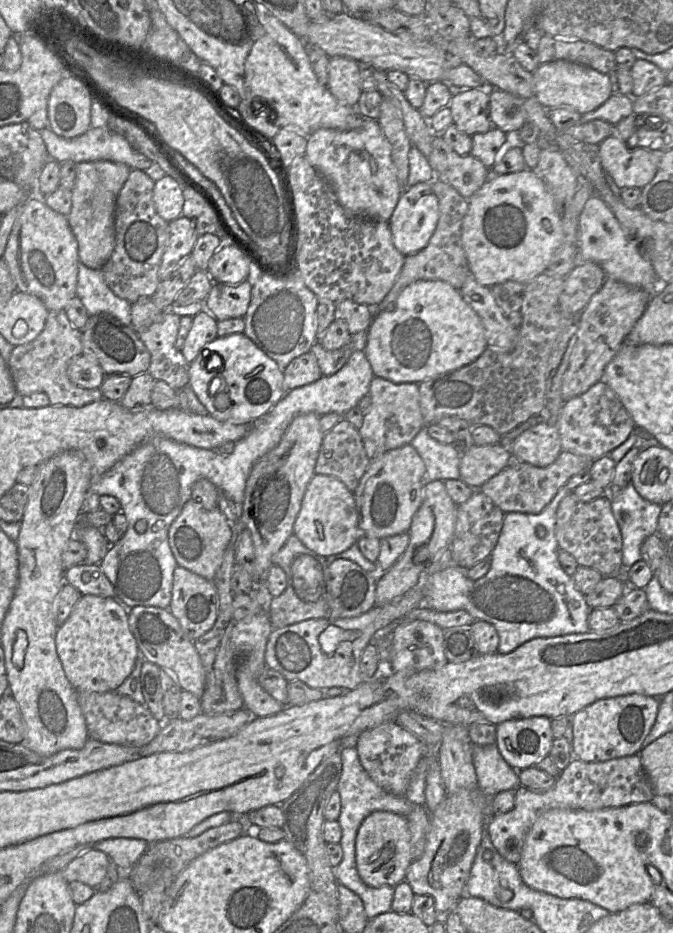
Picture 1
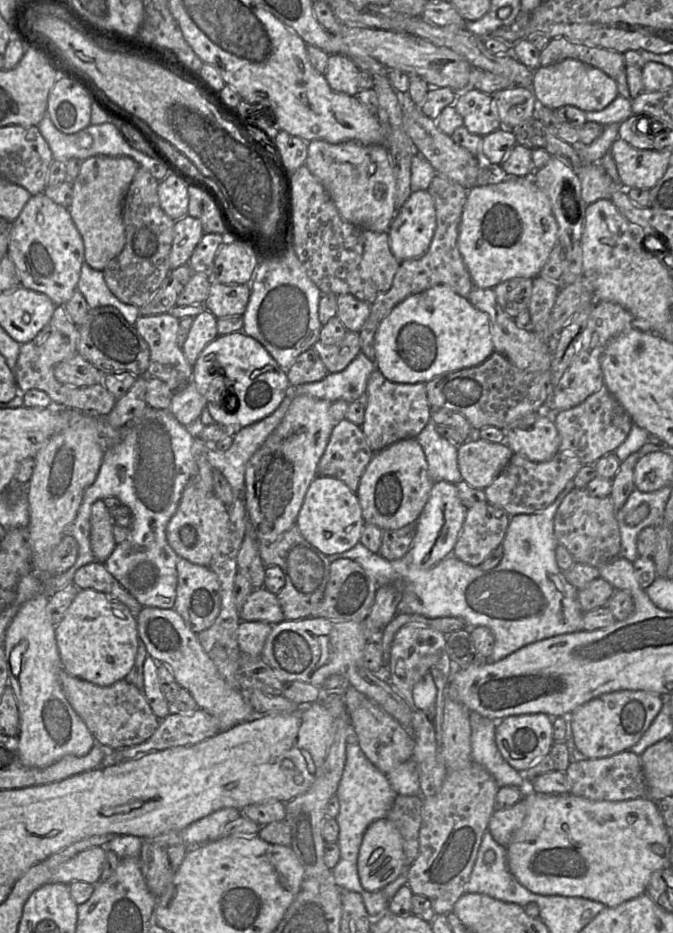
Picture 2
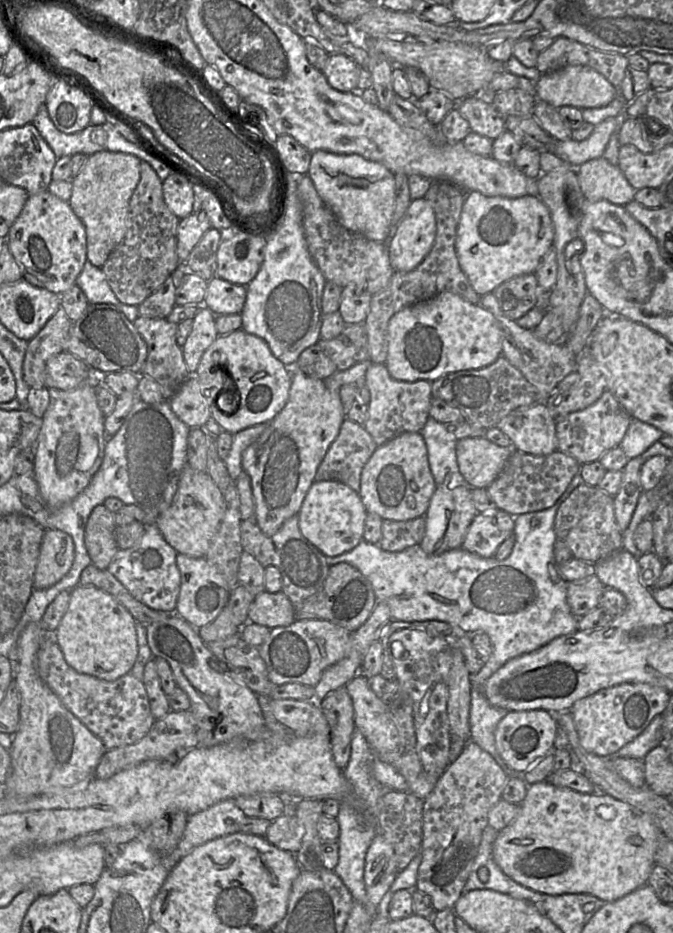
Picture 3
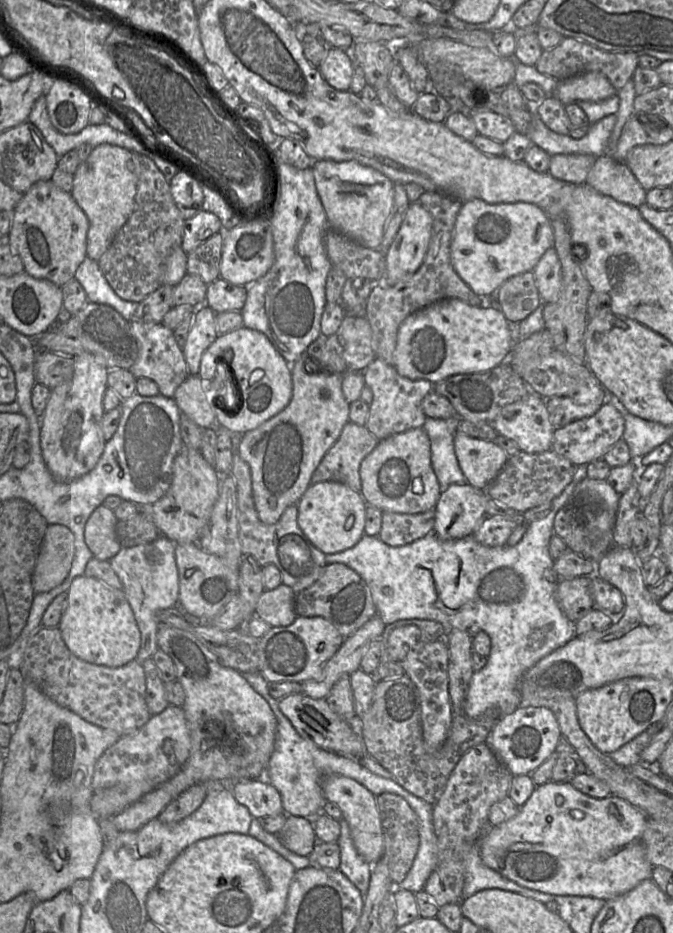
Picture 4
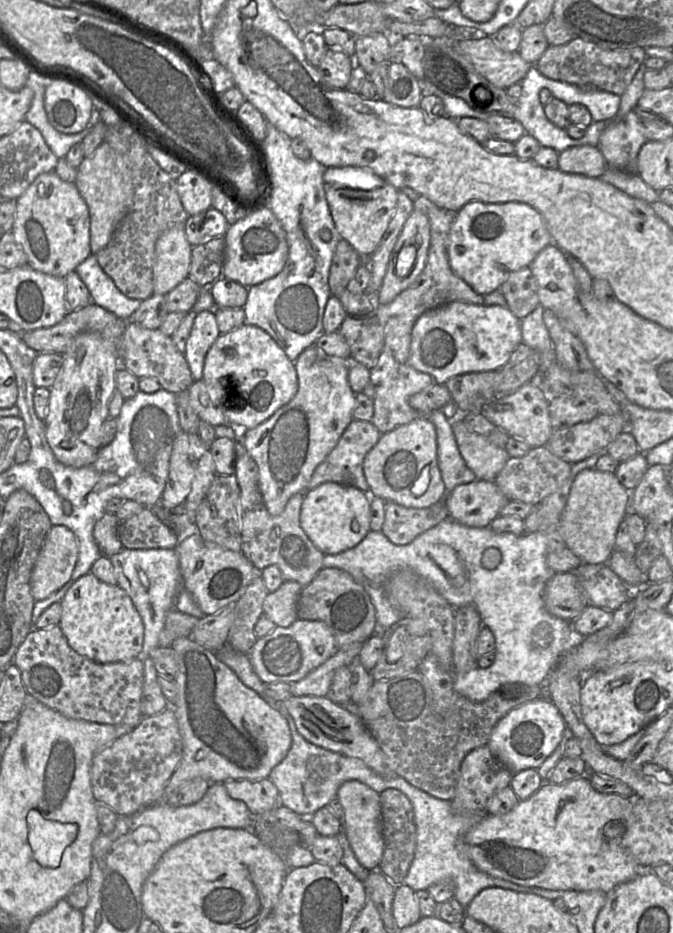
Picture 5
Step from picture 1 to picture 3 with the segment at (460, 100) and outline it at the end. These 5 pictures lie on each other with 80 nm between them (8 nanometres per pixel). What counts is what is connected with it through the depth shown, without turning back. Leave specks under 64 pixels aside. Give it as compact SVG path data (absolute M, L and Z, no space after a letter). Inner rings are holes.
M467 97L458 102L457 110L468 121L471 132L495 140L506 131L506 120L485 97Z

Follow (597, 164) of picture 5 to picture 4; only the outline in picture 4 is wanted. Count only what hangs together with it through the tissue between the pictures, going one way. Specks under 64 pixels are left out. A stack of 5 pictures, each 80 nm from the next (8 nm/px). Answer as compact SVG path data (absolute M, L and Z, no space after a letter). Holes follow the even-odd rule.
M587 154L552 155L548 173L568 183L584 184L595 160L595 156Z

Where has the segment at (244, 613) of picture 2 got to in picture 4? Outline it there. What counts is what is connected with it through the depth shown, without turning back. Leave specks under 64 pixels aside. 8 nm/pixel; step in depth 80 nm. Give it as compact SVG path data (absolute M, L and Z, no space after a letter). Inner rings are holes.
M282 583L275 589L265 589L256 603L254 616L271 627L289 626L298 616L295 608L296 595L292 588Z

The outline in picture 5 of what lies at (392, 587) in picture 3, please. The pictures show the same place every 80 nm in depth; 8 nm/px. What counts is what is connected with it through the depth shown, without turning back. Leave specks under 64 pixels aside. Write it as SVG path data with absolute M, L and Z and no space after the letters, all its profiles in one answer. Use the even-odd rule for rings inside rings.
M568 489L557 493L557 490L540 502L547 519L547 530L529 534L497 533L489 526L483 528L469 527L452 519L445 519L435 527L417 536L411 543L396 545L382 531L369 531L365 538L355 547L338 554L325 555L323 568L338 568L348 572L368 593L376 611L377 631L388 629L401 620L400 614L385 596L385 584L389 577L401 568L410 568L428 580L435 589L455 608L473 605L480 614L483 626L489 628L495 637L495 660L488 668L474 667L465 674L453 674L455 692L472 702L486 700L493 692L505 684L519 683L528 686L544 685L552 669L557 665L561 655L576 640L572 622L550 614L544 602L546 583L555 572L548 566L547 532L557 528L570 492ZM488 548L496 548L501 553L501 562L493 570L482 566L483 552Z

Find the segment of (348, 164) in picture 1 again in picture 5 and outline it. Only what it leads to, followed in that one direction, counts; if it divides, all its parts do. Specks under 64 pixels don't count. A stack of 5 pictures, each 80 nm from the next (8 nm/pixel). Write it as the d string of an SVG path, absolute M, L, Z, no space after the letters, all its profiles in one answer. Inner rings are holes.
M346 166L328 167L323 174L328 207L339 235L362 257L370 257L385 234L397 205L396 189L372 171Z

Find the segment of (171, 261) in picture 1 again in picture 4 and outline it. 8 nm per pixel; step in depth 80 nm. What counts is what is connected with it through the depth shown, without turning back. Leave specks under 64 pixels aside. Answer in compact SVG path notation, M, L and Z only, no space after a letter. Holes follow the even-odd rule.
M201 210L193 217L184 220L181 248L189 254L221 230L219 218L211 212Z

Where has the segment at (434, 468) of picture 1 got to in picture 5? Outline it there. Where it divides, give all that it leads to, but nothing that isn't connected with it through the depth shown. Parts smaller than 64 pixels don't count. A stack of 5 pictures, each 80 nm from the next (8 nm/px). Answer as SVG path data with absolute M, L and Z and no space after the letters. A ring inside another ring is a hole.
M436 410L426 416L434 424L437 435L437 458L446 493L456 486L476 480L474 472L466 465L459 451L452 421L443 410Z

